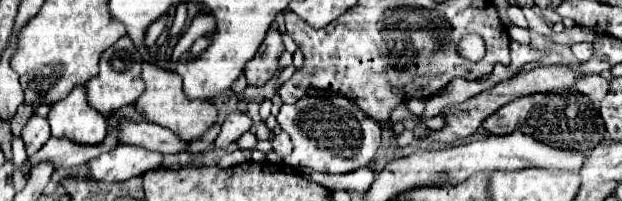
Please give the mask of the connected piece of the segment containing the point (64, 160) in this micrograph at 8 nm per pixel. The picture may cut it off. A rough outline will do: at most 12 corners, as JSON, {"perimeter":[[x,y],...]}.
{"perimeter":[[133,108],[117,110],[103,144],[73,144],[51,136],[29,164],[77,168],[117,146],[121,120],[145,122]]}

